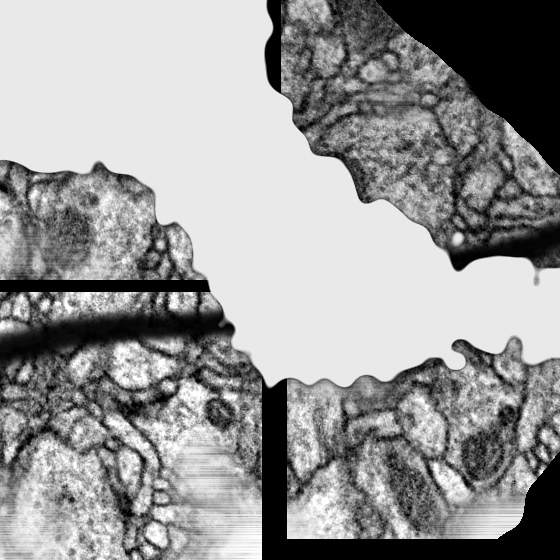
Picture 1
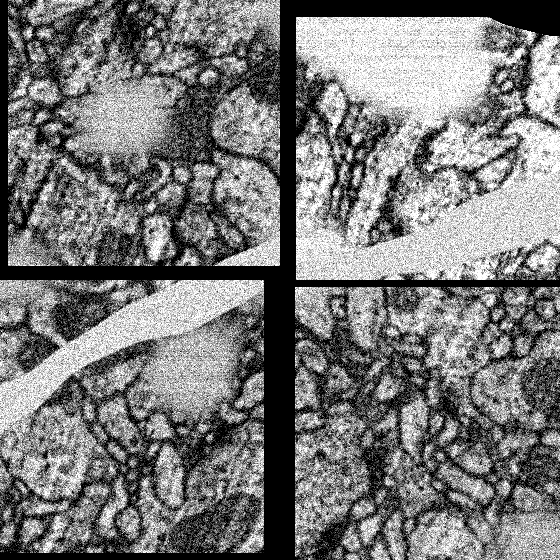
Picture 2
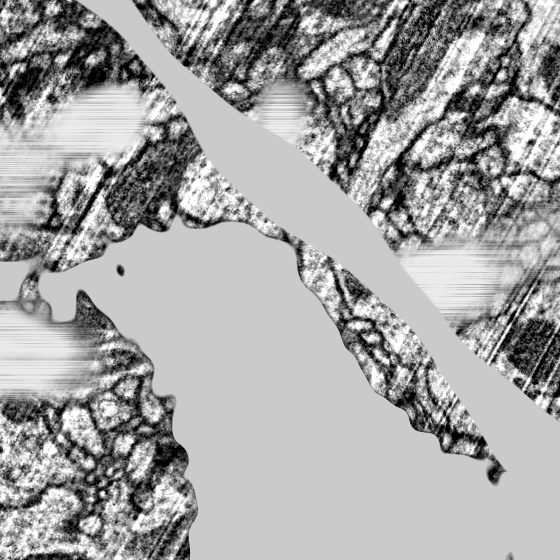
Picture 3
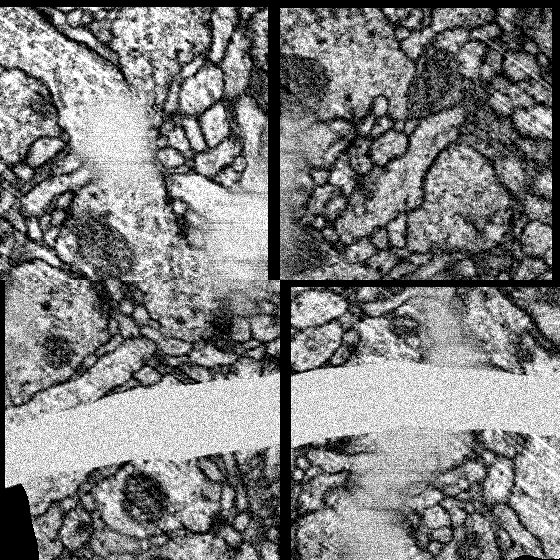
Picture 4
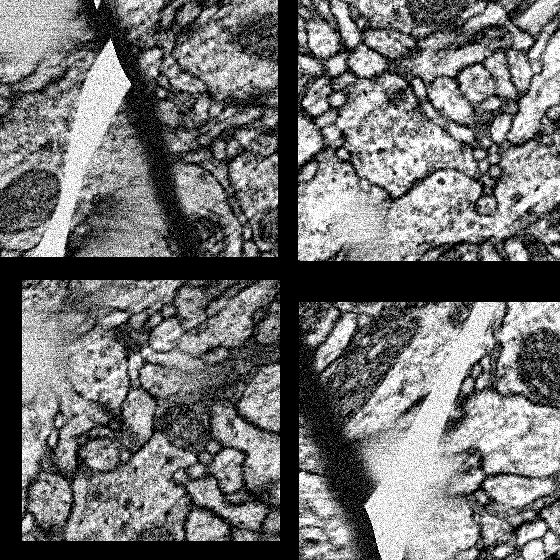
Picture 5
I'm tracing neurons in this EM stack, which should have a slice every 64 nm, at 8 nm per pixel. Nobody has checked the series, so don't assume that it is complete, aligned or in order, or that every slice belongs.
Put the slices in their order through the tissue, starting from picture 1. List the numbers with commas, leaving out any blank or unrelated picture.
1, 4, 5, 3, 2

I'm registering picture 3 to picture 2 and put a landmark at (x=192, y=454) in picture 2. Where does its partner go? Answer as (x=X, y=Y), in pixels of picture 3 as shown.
(x=164, y=462)

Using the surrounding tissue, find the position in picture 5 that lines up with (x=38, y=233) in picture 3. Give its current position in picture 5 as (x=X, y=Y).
(x=115, y=478)

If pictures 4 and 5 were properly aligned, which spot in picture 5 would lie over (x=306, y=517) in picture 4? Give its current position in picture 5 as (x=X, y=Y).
(x=210, y=84)

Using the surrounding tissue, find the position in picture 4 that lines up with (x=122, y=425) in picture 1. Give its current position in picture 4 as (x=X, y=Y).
(x=346, y=462)

